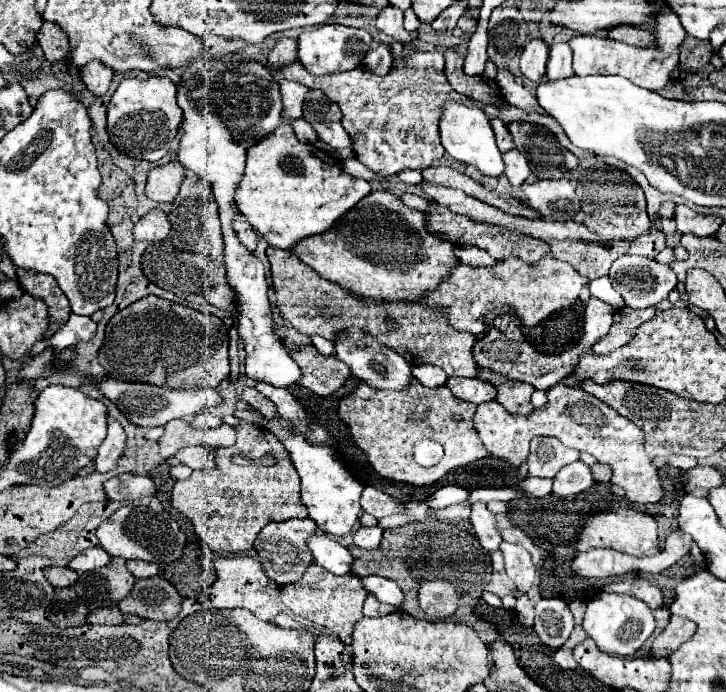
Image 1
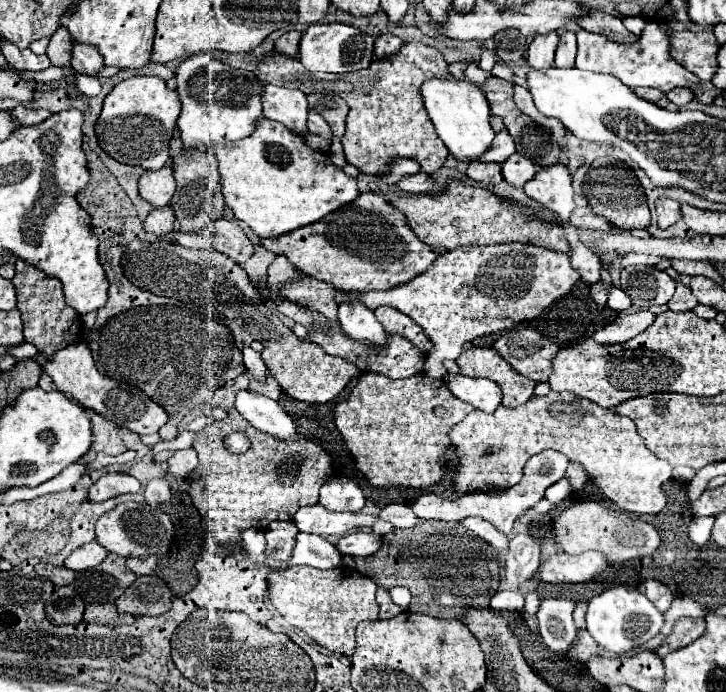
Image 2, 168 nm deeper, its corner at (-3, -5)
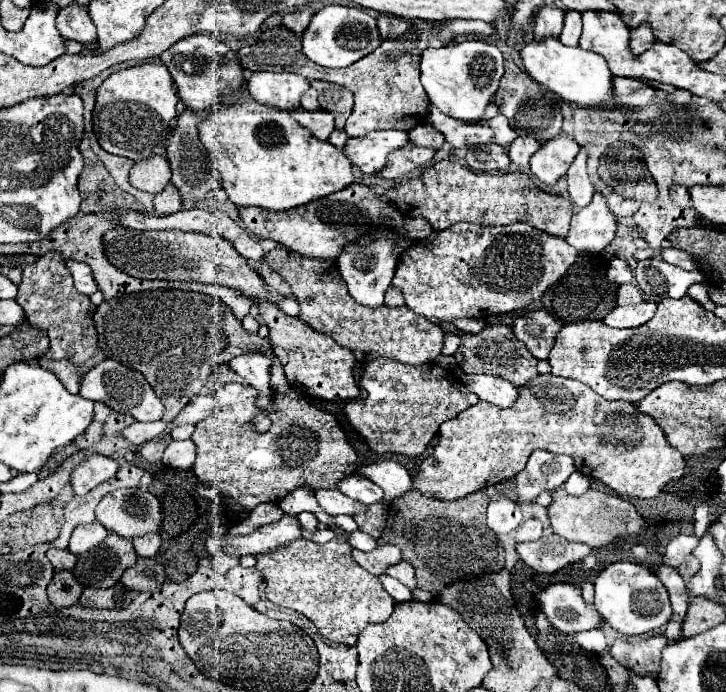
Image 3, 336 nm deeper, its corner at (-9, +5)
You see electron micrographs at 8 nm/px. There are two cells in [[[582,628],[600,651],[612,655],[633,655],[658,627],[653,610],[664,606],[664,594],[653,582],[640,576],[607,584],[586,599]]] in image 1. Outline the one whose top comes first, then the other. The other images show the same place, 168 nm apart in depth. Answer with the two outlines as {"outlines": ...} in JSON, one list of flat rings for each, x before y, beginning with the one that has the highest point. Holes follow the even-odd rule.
{"outlines":[[[640,576,629,580,621,580,602,587,603,591,638,597,652,610,664,606,664,594,653,582]],[[603,590,586,599,582,628,595,641,600,651,612,655,633,655,648,638,653,638,658,627,653,610,638,597,610,593]]]}

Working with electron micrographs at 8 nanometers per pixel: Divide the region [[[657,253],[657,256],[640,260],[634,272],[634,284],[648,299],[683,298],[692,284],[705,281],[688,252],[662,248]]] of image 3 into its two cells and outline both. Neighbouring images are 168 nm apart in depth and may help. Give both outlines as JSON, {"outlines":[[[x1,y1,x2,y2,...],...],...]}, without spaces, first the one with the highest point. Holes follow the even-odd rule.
{"outlines":[[[662,248,657,253,664,261,676,265,686,271,697,269,696,261,694,261,692,255,688,254,686,251,676,248]],[[658,255,647,260,640,260,637,264,634,272,634,284,648,299,683,298,692,284,705,281,705,277,699,269,686,271,669,264]]]}

